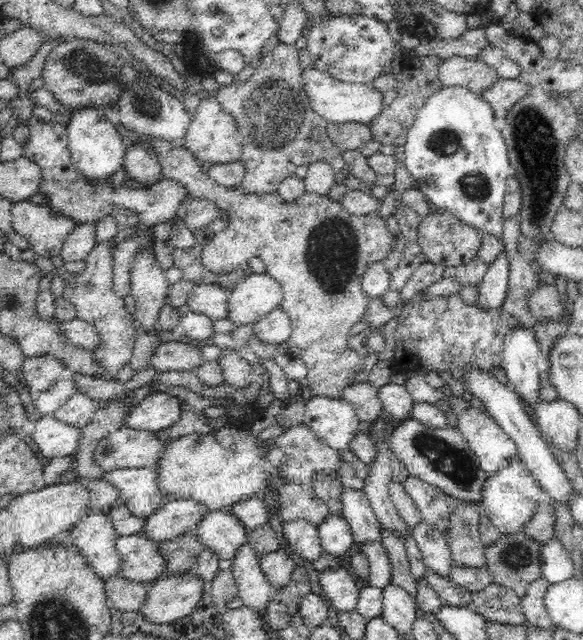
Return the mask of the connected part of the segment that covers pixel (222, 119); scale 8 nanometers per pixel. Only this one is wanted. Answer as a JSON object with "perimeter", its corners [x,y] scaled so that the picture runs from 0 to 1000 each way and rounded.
{"perimeter":[[[353,150],[345,155],[345,161],[338,166],[336,177],[328,183],[329,195],[319,213],[312,217],[316,231],[329,239],[340,250],[362,255],[365,258],[377,255],[405,253],[417,241],[417,214],[412,211],[410,197],[401,184],[377,167],[377,159],[370,156],[370,150]]]}

